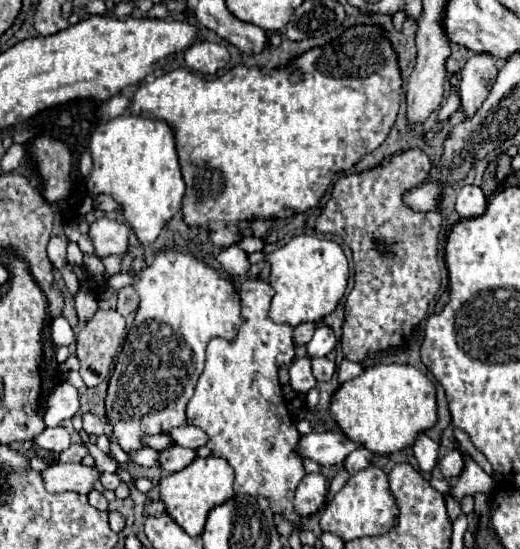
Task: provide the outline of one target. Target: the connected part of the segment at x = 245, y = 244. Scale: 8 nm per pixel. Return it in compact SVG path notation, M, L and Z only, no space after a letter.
M245 236L245 238L241 238L241 240L237 242L237 246L239 246L243 252L251 254L251 252L259 252L259 250L263 250L265 242L263 242L261 238L255 238L255 236Z

